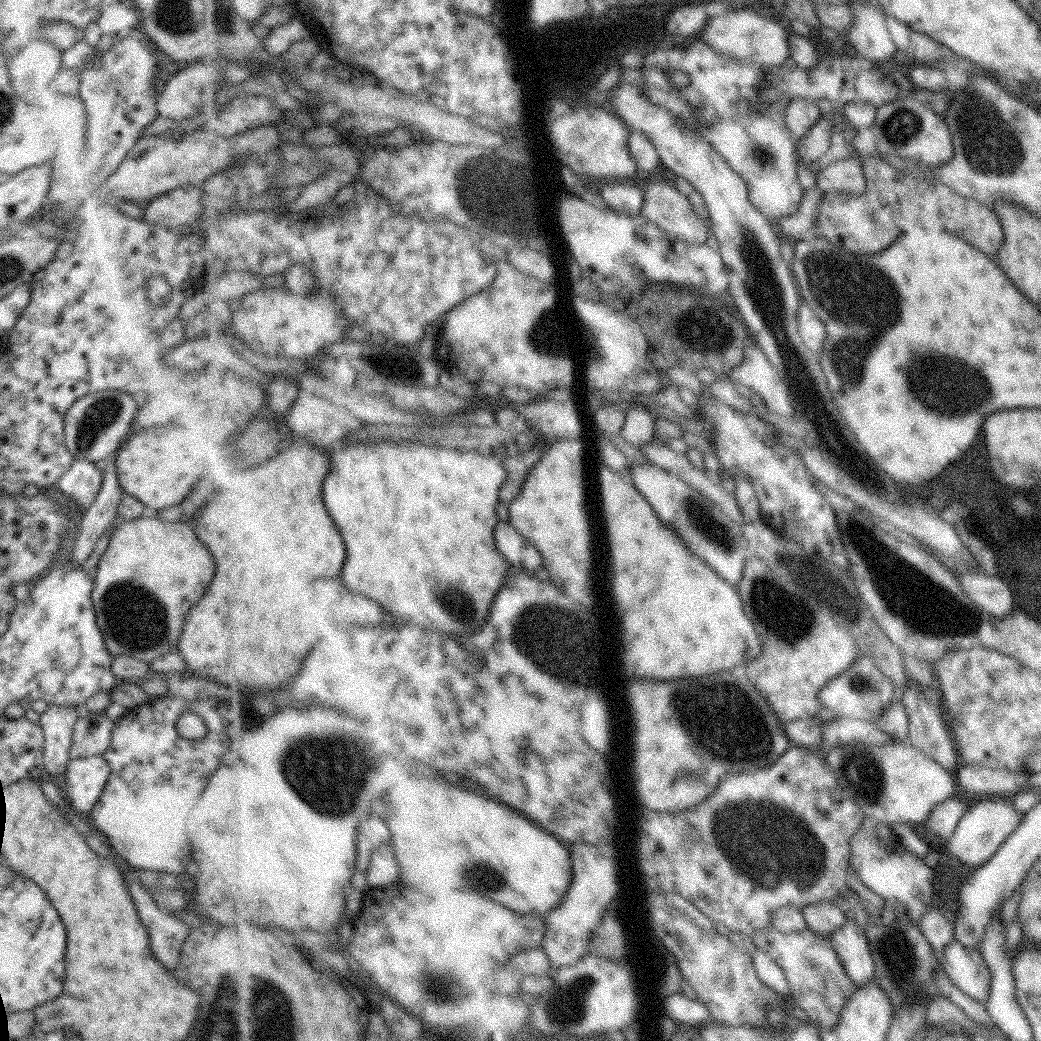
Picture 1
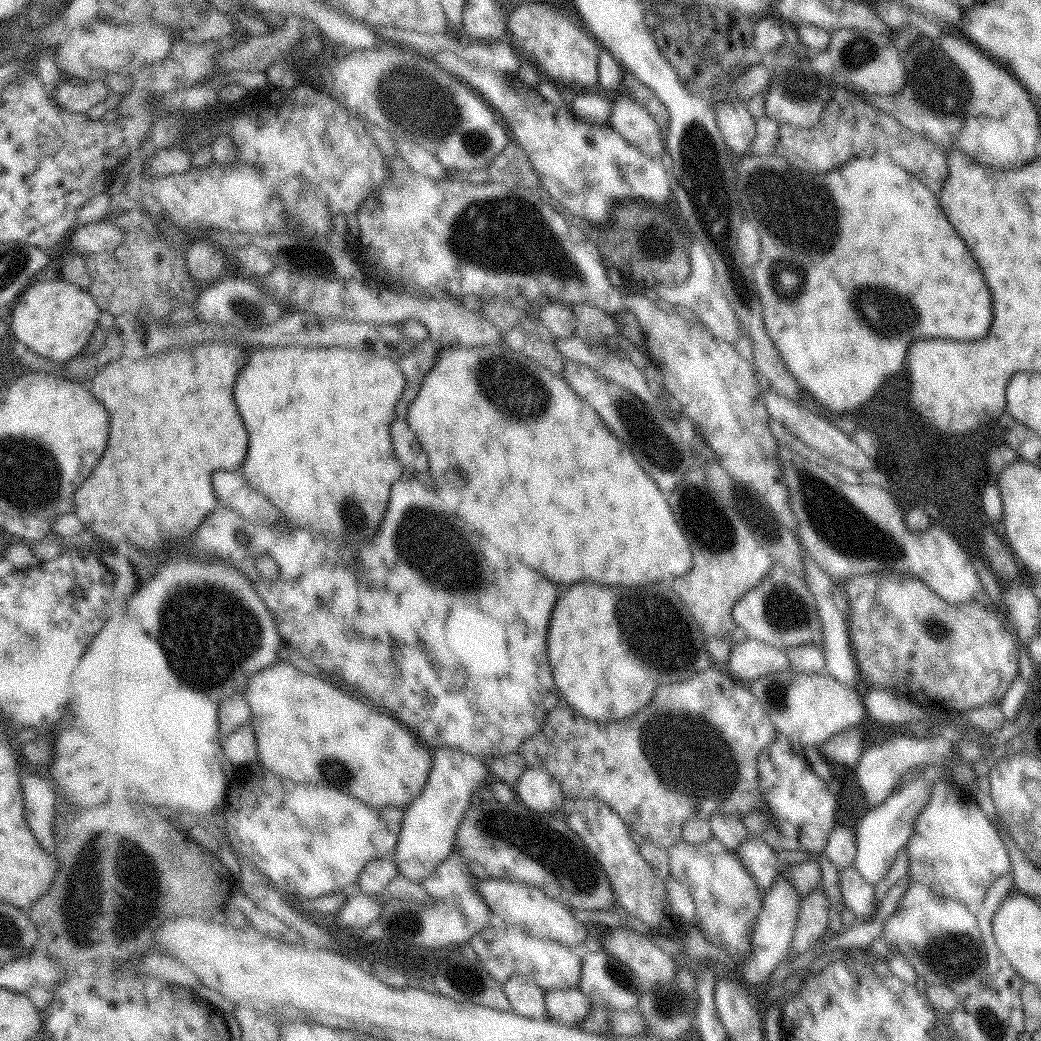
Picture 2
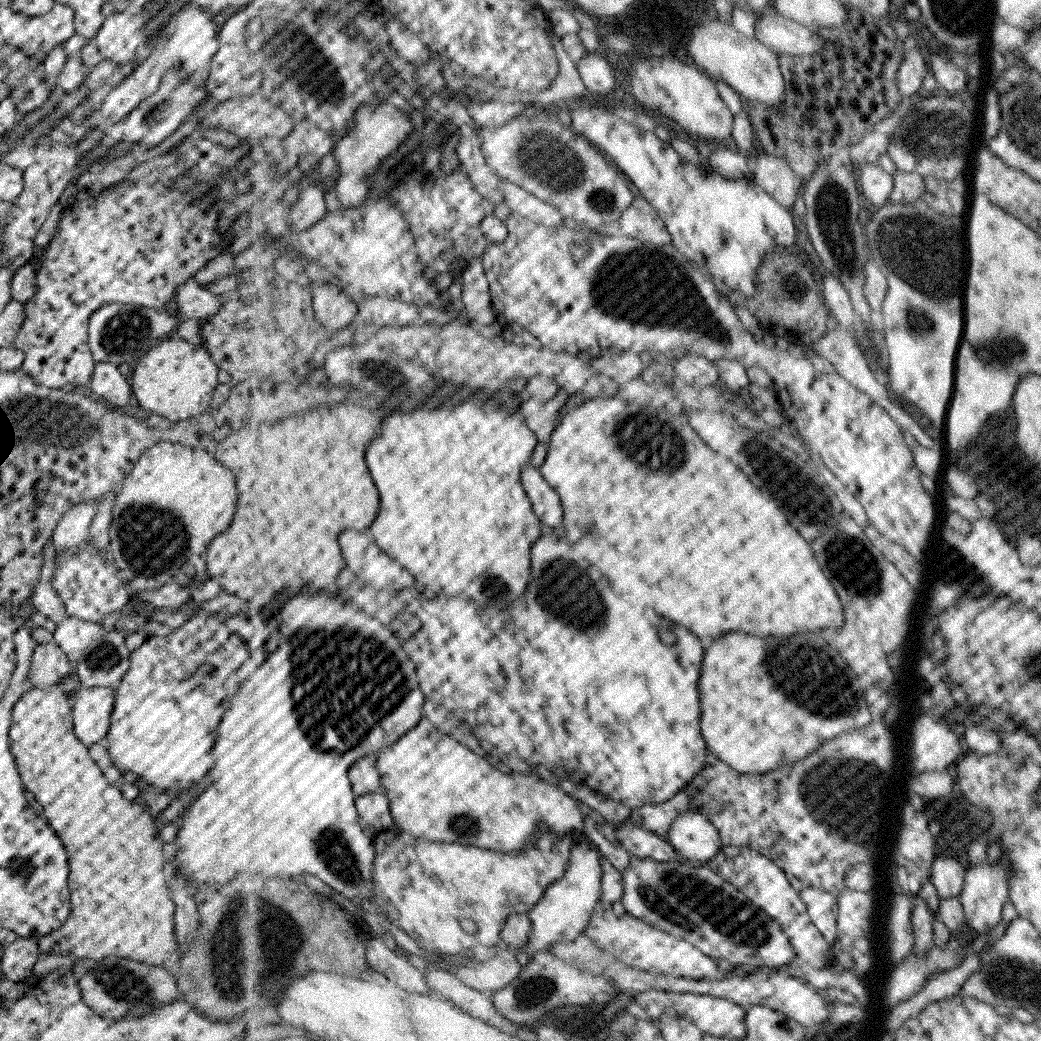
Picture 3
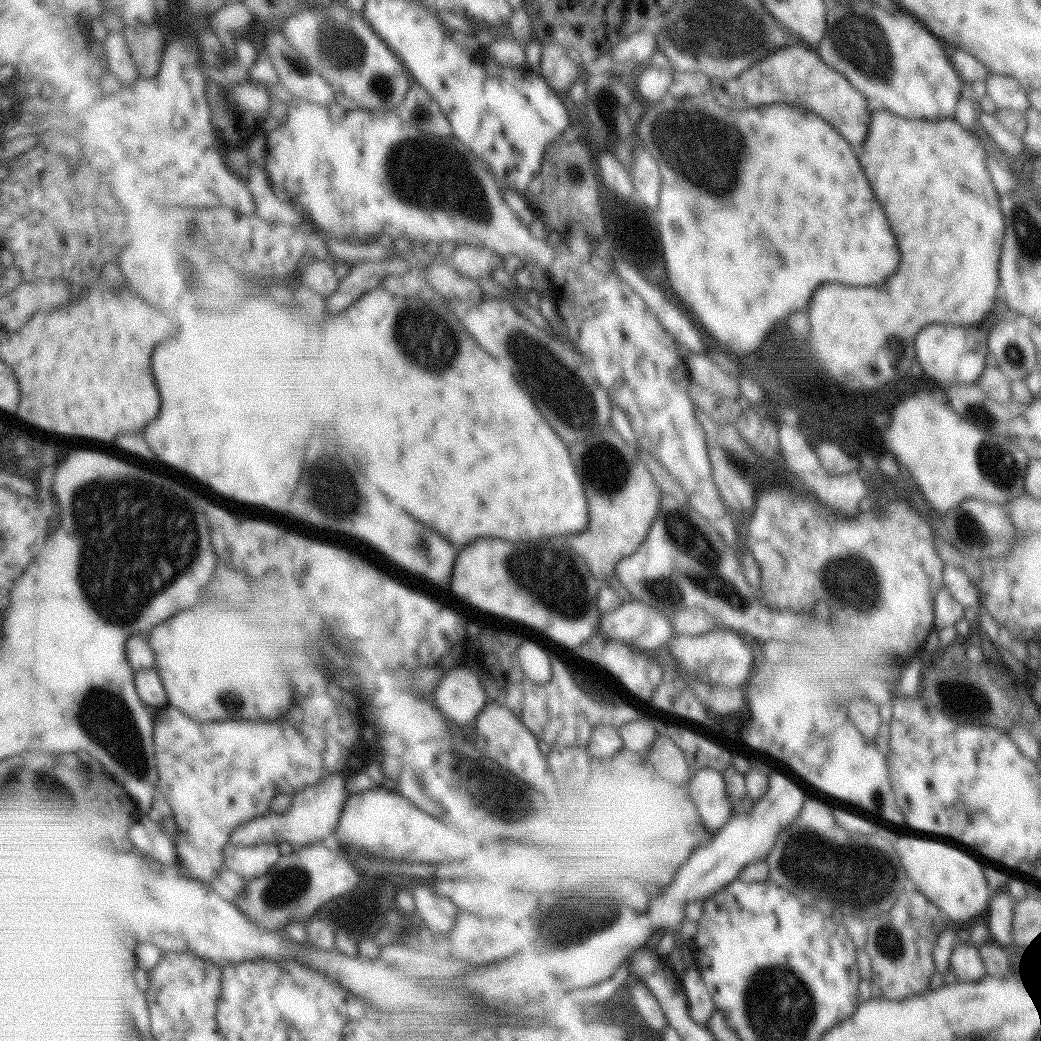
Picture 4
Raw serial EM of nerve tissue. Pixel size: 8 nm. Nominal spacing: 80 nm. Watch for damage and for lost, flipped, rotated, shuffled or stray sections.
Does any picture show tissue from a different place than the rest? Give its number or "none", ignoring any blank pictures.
none

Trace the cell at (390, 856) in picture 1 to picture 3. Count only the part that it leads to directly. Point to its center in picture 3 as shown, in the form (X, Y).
(375, 809)

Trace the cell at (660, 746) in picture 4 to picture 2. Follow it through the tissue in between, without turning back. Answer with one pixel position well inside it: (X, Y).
(758, 856)

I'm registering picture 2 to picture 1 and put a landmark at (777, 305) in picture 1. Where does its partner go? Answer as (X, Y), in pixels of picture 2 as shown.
(724, 222)

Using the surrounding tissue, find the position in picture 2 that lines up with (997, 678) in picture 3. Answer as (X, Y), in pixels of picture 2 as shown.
(894, 641)

